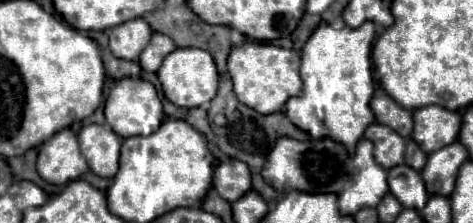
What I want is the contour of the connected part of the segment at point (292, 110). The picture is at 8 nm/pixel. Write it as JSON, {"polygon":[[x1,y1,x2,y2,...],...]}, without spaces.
{"polygon":[[320,23,302,47,300,77,304,83,302,95,290,97,286,103,286,117,312,139,332,139,346,147,348,155,354,155,356,143,362,139,364,129,374,123,370,99,374,93,372,85,372,63,370,51,374,41,374,23,350,29,334,29,330,23]]}

